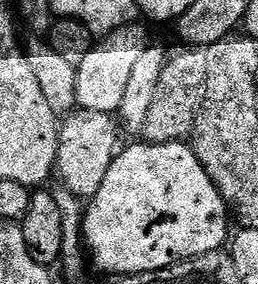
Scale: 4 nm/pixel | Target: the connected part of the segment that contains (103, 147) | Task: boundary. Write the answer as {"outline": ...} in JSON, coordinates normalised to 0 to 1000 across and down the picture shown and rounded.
{"outline":[[[279,391],[244,415],[229,444],[229,511],[217,535],[213,606],[233,609],[248,651],[295,694],[349,701],[395,658],[395,630],[411,630],[411,602],[426,602],[457,507],[438,415],[411,398],[349,398]]]}

